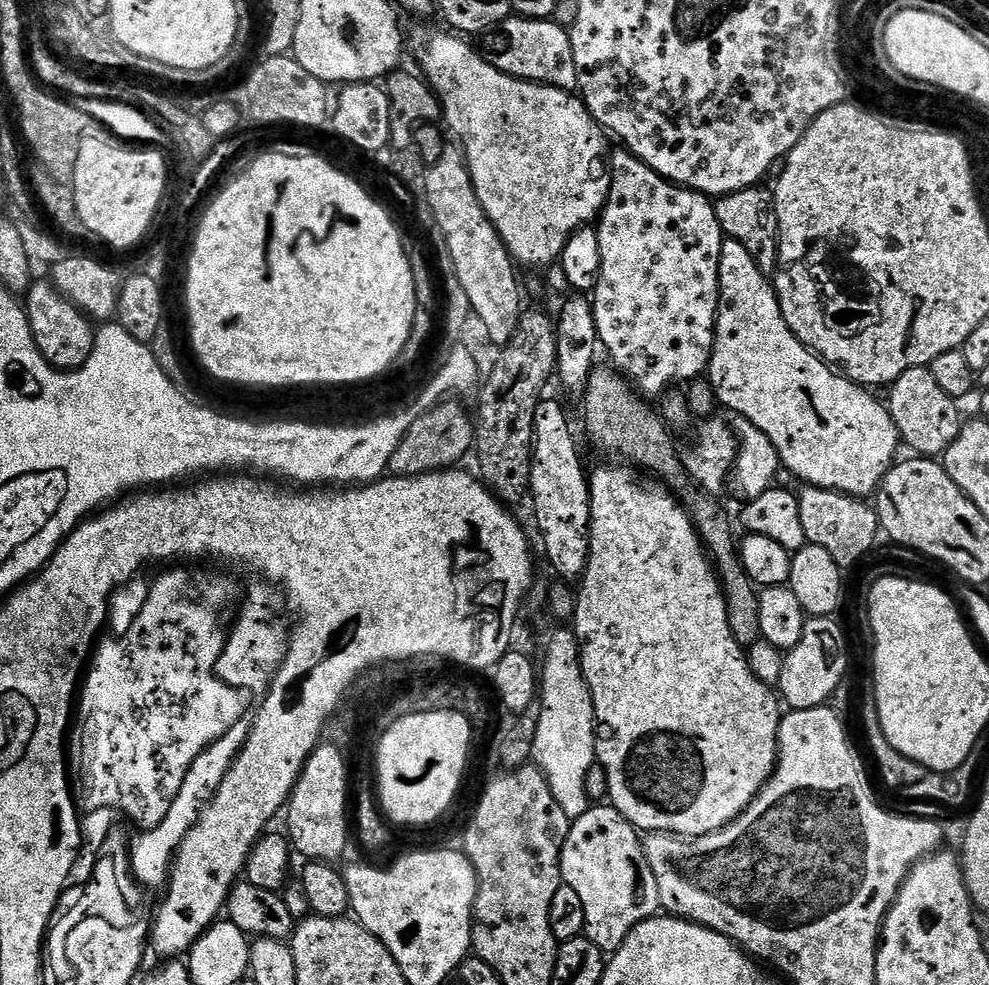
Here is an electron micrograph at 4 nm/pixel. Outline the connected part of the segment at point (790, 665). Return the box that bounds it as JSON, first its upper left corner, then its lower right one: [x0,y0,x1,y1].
[778,616,848,709]

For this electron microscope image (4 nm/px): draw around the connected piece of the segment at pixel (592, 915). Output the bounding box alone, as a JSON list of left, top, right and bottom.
[560,804,661,954]

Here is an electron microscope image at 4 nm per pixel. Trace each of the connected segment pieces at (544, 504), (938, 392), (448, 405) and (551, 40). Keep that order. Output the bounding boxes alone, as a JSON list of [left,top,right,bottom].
[[530,398,592,582],[886,367,962,458],[388,398,476,476],[478,18,576,88]]

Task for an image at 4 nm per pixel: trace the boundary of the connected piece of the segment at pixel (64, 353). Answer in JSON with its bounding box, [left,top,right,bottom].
[22,279,97,370]

